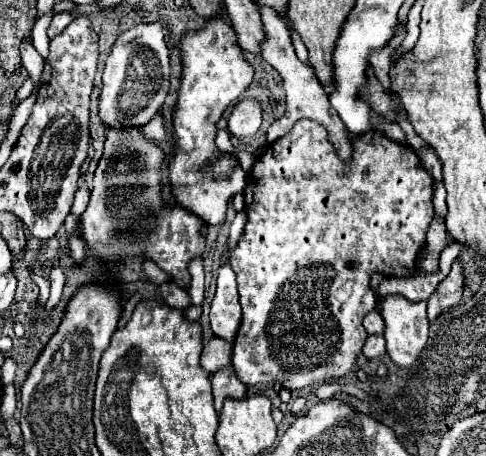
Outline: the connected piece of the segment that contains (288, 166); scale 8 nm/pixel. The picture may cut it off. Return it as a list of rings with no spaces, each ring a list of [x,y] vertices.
[[[299,120],[289,134],[279,138],[279,142],[273,142],[269,150],[257,158],[255,166],[249,172],[247,188],[245,188],[247,224],[231,254],[231,268],[237,276],[237,288],[239,288],[241,308],[243,308],[243,322],[233,344],[233,370],[245,386],[281,384],[287,390],[303,390],[305,386],[313,386],[319,382],[345,376],[353,368],[357,356],[361,354],[363,342],[367,338],[367,332],[361,322],[375,308],[375,294],[369,284],[371,274],[379,272],[385,276],[395,276],[395,274],[411,276],[417,272],[415,266],[417,254],[425,244],[429,222],[435,216],[433,202],[431,202],[433,178],[423,170],[423,166],[419,166],[419,156],[415,154],[415,150],[409,150],[407,144],[397,144],[389,140],[383,132],[369,130],[367,134],[351,134],[351,146],[353,146],[353,156],[349,162],[343,162],[335,154],[335,146],[331,146],[325,126],[319,126],[319,122],[313,120]]]

